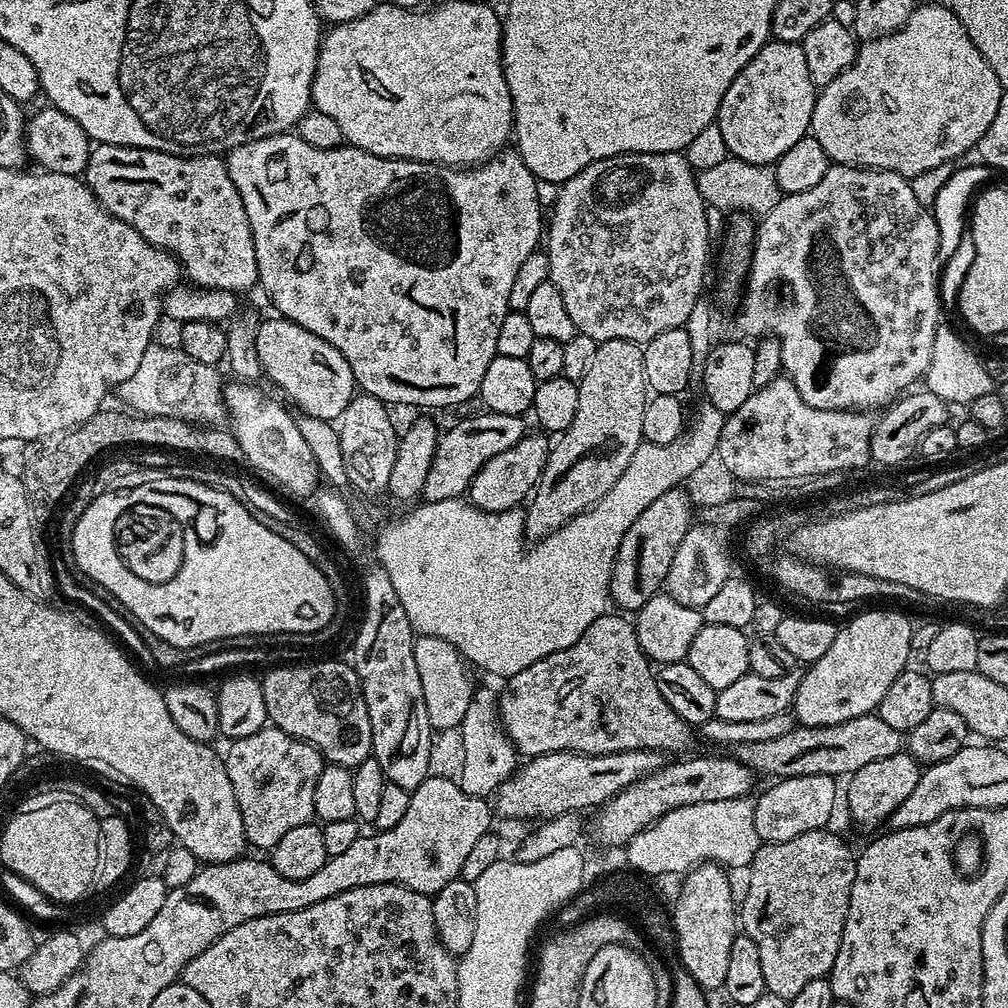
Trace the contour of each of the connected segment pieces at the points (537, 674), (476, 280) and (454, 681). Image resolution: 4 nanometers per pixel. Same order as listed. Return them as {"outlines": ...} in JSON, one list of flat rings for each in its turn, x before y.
{"outlines":[[[605,614,590,622,586,634,582,634,574,646,546,654,546,658,534,662,534,666,526,666,526,670,507,677,505,684,508,685,499,693,500,724,521,757,545,756,551,752,584,752,593,756,626,750,680,754,692,736,694,740,693,729,678,718,678,714,670,710,670,702,662,698,653,665,642,646,638,646,633,621,612,615]],[[279,132,277,136,267,136,266,138,258,138,254,142,246,142,242,146,234,146,226,153,226,163,228,165,228,173,230,174,230,182,234,182,234,186,238,190,238,194,242,194,242,206,246,206,246,218,250,218,250,234,254,238,254,258,258,262,258,284,266,295,272,299,272,304,276,307,275,311,283,316,286,320,294,321,298,326,302,326,306,330,310,330,310,334,318,334,318,338,322,338,326,342,330,342,330,346,334,346,334,350,338,350,342,354,342,358,346,358,346,362,350,362,350,370,356,379,356,387,365,396,373,396,379,400,383,400,389,406,395,404,413,404,416,408,452,408,455,404,464,404,468,399,475,397,482,386,482,377,486,374,496,353,498,346,498,332,502,327,503,319,506,318,510,311,508,303,510,302,510,289,514,286,514,277,517,276,522,262,526,262,526,258,530,258,532,252,537,251,539,242,542,240,542,220,540,224,540,215,542,209,538,202,538,190,536,189,536,176,528,169,526,162,522,162,522,158,515,151,501,150,496,155,491,156,484,163,475,165,471,168,449,168,446,164,427,164,426,162,418,162,417,160,391,160,390,158,382,158,370,154,361,148,353,148,351,146,341,146,334,149,318,149,310,146,302,137,292,132]],[[416,636,414,646,414,663,418,665,418,678,422,678,422,698,426,698,426,714,430,718,433,729,459,729,463,715,470,704,474,681,469,665,460,652,437,636]]]}

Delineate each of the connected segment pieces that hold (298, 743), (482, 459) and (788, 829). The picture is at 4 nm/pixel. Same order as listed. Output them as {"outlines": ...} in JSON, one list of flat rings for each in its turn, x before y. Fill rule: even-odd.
{"outlines":[[[266,726,256,734,231,741,227,746,228,752,224,756,226,774,230,774,230,786,234,786,234,798,242,814,244,839,251,847,253,844,256,848,270,850,282,834,294,830,294,826,309,823,315,817,314,786,318,786,318,774,322,774,326,763,317,748,275,726]],[[480,410,477,416,468,416,465,420,458,421,449,432,445,431,441,435,434,462,430,462,430,472,426,474,423,499,455,500,463,497,484,463,497,454,506,454,510,446,518,446,518,442,522,442,526,435,524,422,524,416,498,414,487,410]],[[799,776,798,778,777,779,773,788,768,788,754,800,754,830,764,844,790,842,798,834,810,830,828,828,828,819,836,808,837,781,830,776]]]}

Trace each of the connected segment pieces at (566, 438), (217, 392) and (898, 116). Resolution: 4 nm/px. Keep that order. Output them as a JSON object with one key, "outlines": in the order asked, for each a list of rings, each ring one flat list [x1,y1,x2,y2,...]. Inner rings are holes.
{"outlines":[[[602,340,594,350,594,358,590,361,590,370,578,382,578,411,574,414,574,422,565,432,559,433,560,440,551,445,548,461,540,475,540,483,536,485,524,512,524,534,529,541,545,540,554,534,566,522,582,514,590,506,618,482,622,470,626,470,630,458,634,458,634,450,644,440,642,434,642,410,646,406,650,389,644,381,644,350,641,345,629,340]],[[153,342,149,344,146,354,142,354,142,363,138,366,138,370,134,370,134,374,118,386,118,393,120,392,121,398,129,404,127,407,133,413,144,418,169,416,170,418,184,419,192,424,220,426,225,423,228,408,224,404,222,379,220,380,216,371,217,369,213,365,190,358,190,354,186,354,184,349,179,346,167,348,164,344]],[[920,2,917,3,916,9,910,14,910,18,903,24,900,31,863,41,857,47,852,65,846,70,842,70,842,74,838,74,838,78,834,78,834,82,830,82,817,91,810,134,818,140,832,164,845,164,855,168,877,168,911,178,925,173,926,170,934,170,934,166,952,164,959,156,966,155,971,148,973,151,979,145,982,134,986,134,986,130,990,130,990,122,994,122,994,114,998,114,998,102,1005,94,1006,89,998,82,998,74,994,74,994,70,990,70,990,62,986,62,986,58,982,58,978,46,974,46,966,26,962,26,960,19,950,9,938,2,932,2,932,4]]]}

